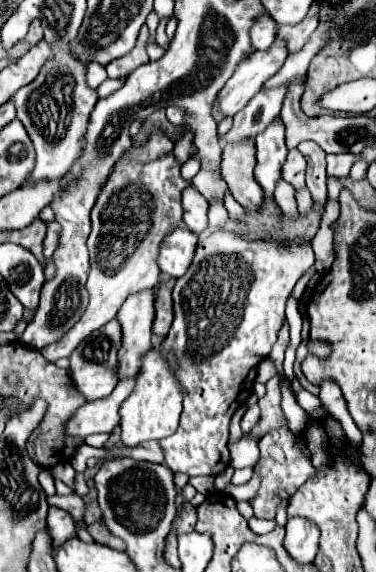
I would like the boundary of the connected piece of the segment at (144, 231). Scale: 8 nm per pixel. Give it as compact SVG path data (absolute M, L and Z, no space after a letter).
M172 153L150 163L120 161L114 167L92 209L92 233L88 237L90 275L86 283L90 293L88 309L56 345L42 349L42 355L48 363L58 361L60 357L70 357L80 341L118 315L128 295L144 291L146 287L154 287L154 283L160 281L162 271L156 263L158 249L164 237L184 223L182 191L188 185L190 183L182 179L180 163Z

